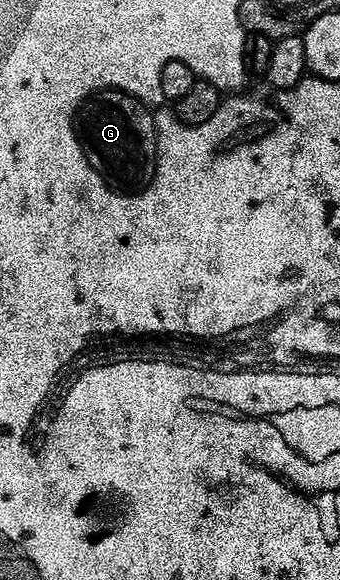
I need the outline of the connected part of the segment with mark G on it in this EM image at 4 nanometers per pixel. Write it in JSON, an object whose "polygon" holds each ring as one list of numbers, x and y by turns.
{"polygon":[[107,89,86,97,77,111,75,124,81,150,93,170,114,187,133,191,148,186,157,173,157,123,148,107,140,97]]}

